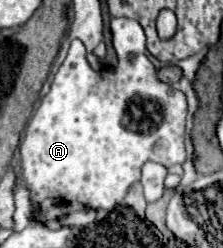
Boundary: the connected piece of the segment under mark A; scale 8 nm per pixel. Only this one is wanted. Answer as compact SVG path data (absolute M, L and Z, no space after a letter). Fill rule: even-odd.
M125 17L112 18L110 21L110 28L112 33L112 43L119 57L119 65L117 67L101 70L100 73L93 71L85 59L85 49L77 49L77 41L71 41L71 49L75 49L75 55L69 53L67 59L63 61L63 65L59 67L59 71L55 73L55 79L51 83L51 89L49 93L43 97L41 105L35 109L29 125L27 125L27 131L25 131L25 139L23 139L23 145L21 145L21 173L33 193L31 197L31 203L35 205L35 215L39 221L45 221L45 219L59 219L61 215L67 213L67 205L75 205L75 207L89 207L89 209L111 209L115 207L127 193L127 189L141 177L141 167L145 161L155 161L155 163L161 163L165 167L169 165L175 165L175 163L183 163L185 159L185 145L183 145L183 133L185 133L185 115L187 115L187 101L185 101L185 95L177 89L173 89L171 85L167 83L161 83L157 81L157 69L151 65L151 61L145 57L145 33L143 33L143 27L135 21L135 19L127 19ZM129 105L135 105L135 119L129 111ZM45 191L49 191L51 197L59 199L59 201L51 201L49 205L43 205L39 207L39 201L37 197L39 195L45 195Z

